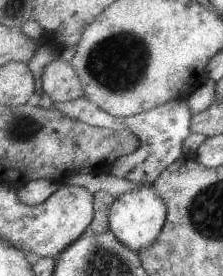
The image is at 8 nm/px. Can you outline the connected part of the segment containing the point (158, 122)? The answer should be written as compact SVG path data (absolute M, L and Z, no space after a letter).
M79 98L79 100L73 100L73 102L56 102L55 108L59 112L63 112L65 116L69 116L73 120L81 120L81 122L91 126L129 129L133 134L136 134L140 138L141 146L132 155L115 160L115 164L111 166L111 171L108 174L115 176L115 178L125 178L125 180L137 184L153 185L175 160L184 156L183 142L192 133L191 118L193 114L187 99L177 98L177 100L171 100L167 104L162 104L157 108L130 117L113 116L107 110L99 108L97 104L93 104L91 100L86 98Z

